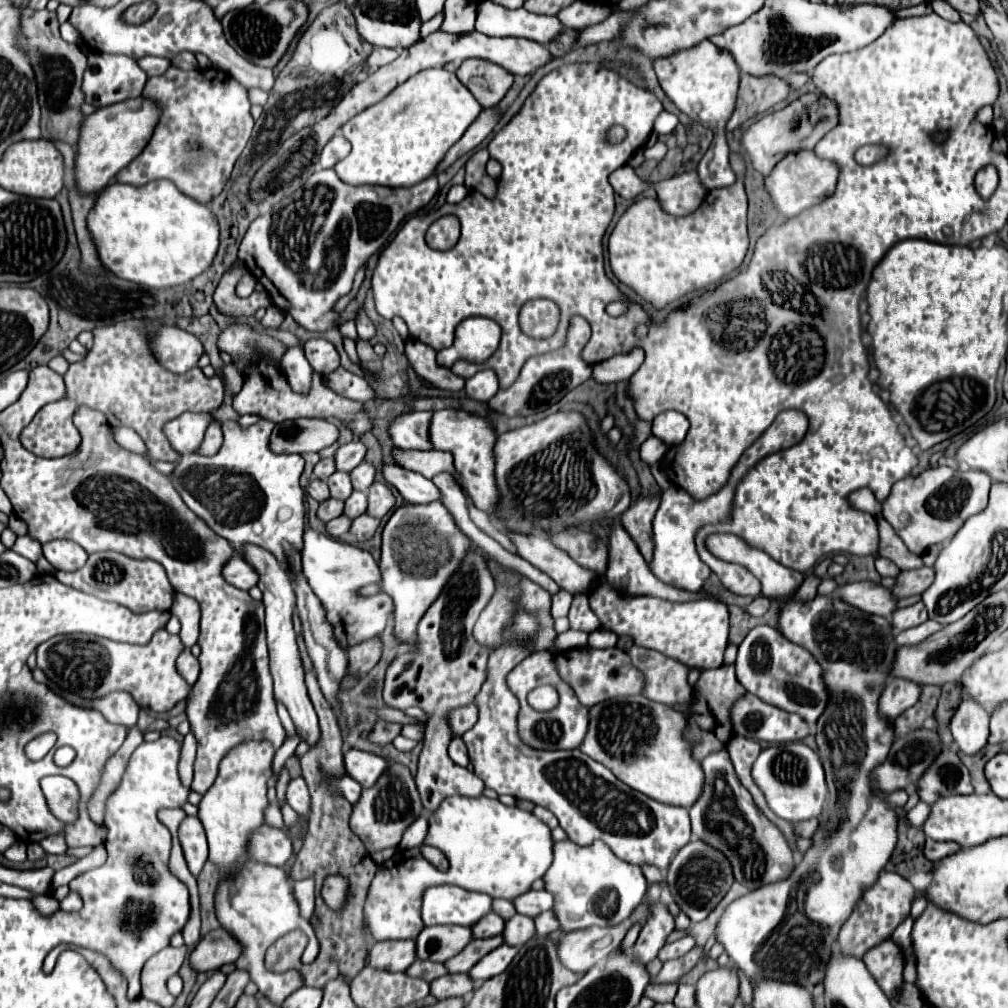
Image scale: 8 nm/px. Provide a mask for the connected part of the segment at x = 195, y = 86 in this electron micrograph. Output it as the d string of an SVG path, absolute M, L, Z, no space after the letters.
M169 66L167 72L161 76L153 76L147 80L143 88L143 98L153 100L161 108L159 116L159 126L155 126L145 150L129 164L125 166L115 180L121 184L131 184L131 186L143 186L151 180L171 180L185 196L199 200L201 204L209 204L215 196L221 194L225 188L231 170L241 156L243 148L249 142L251 130L253 130L253 116L249 112L249 96L247 90L231 78L225 70L219 68L205 68L205 70L181 70L175 66Z

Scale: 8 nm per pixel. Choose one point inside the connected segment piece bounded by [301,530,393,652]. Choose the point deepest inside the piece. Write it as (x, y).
(335, 571)

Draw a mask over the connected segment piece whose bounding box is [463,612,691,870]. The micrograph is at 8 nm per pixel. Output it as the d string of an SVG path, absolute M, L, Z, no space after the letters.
M521 612L513 628L505 634L507 642L501 648L495 648L489 656L487 678L475 698L479 720L463 734L475 774L497 794L509 794L551 810L571 842L587 846L593 840L603 840L629 864L653 864L659 870L667 870L673 854L691 840L691 820L687 808L655 802L629 788L617 780L611 770L581 750L535 750L521 740L517 730L519 702L507 688L505 676L515 668L515 664L529 656L523 642L531 638L535 630L535 618Z

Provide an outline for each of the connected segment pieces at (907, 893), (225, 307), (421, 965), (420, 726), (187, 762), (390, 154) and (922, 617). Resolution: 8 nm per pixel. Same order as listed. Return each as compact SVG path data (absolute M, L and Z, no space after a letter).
M881 872L879 880L875 882L873 888L869 888L863 898L859 900L855 912L851 914L851 918L847 920L847 924L843 926L841 934L839 934L839 946L843 954L851 954L853 958L863 958L867 950L871 950L873 946L885 942L887 938L891 938L893 930L909 916L911 912L911 904L915 900L915 888L899 874L893 872Z
M237 268L237 270L227 272L221 278L213 295L214 304L218 310L231 318L249 317L254 315L258 309L271 305L267 294L251 294L249 298L235 296L235 286L243 274L245 274L245 268Z
M415 960L405 972L409 976L413 976L413 978L423 978L425 982L433 982L435 978L447 974L447 970L445 970L443 964L439 964L439 962L427 962L427 960Z
M415 722L415 724L407 724L403 726L401 734L405 738L413 738L413 740L423 740L423 732L425 732L425 724L423 722Z
M187 734L183 740L183 748L181 748L181 760L179 760L179 778L181 782L189 788L191 780L193 780L193 762L195 762L195 738L193 734Z
M445 68L421 70L341 128L353 150L335 164L335 172L345 184L415 186L433 176L431 170L435 170L439 158L465 134L481 110L481 104L459 82L455 72L447 72Z
M917 602L917 604L907 606L907 608L899 608L891 616L891 622L893 622L895 630L907 630L911 626L917 626L917 624L925 622L925 620L927 620L927 610L925 610L923 602Z

